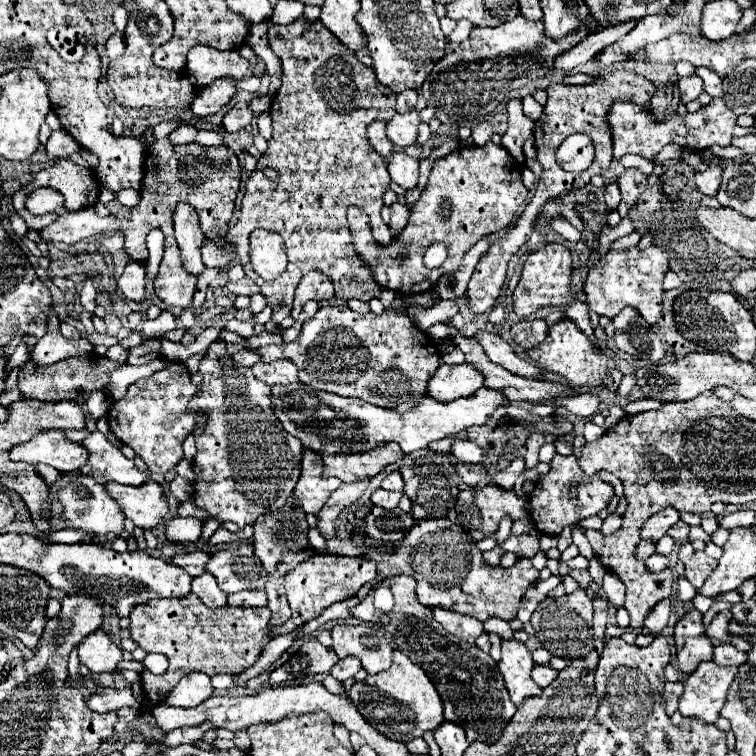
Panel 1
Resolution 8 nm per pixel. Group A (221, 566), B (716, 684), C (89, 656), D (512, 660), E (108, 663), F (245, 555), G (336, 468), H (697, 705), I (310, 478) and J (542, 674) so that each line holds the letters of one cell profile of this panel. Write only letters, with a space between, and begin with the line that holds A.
A F
B H
C E
D
G
I
J

